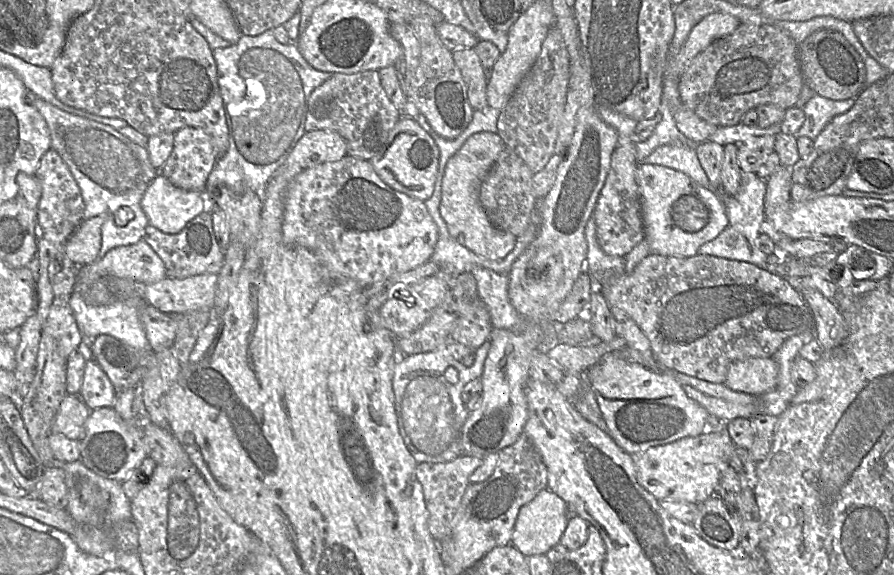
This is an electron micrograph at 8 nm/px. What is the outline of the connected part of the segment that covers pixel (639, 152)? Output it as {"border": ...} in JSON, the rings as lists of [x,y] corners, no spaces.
{"border":[[[661,102],[658,112],[661,113],[662,118],[653,128],[652,135],[644,142],[636,143],[636,160],[638,163],[643,162],[657,147],[662,145],[674,144],[695,148],[696,145],[700,144],[689,140],[679,131],[666,103]]]}

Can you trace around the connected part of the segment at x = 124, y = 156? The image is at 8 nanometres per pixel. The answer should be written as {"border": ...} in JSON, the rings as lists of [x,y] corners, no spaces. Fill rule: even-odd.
{"border":[[[31,95],[31,99],[48,125],[51,148],[61,156],[81,190],[85,204],[84,220],[96,216],[104,220],[97,259],[102,259],[114,248],[144,239],[149,220],[141,207],[141,200],[159,174],[150,163],[147,148],[136,144],[110,125],[67,113],[35,95]],[[121,208],[129,209],[130,216],[125,226],[115,222],[116,211]]]}

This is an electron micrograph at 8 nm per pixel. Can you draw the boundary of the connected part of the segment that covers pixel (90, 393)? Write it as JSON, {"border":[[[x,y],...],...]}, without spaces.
{"border":[[[89,359],[85,366],[83,384],[79,396],[90,410],[113,408],[117,390],[98,362]]]}

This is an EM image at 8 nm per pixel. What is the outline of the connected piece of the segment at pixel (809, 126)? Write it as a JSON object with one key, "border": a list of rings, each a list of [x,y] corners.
{"border":[[[804,84],[795,107],[803,110],[805,121],[794,134],[795,138],[805,136],[814,140],[835,116],[847,112],[854,102],[855,98],[832,100],[822,97]]]}

